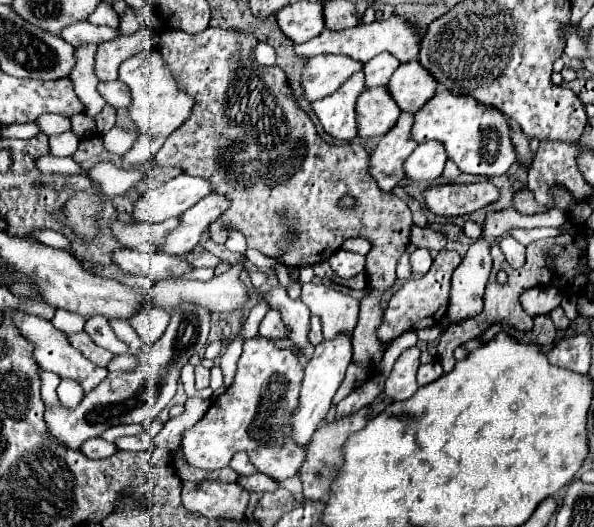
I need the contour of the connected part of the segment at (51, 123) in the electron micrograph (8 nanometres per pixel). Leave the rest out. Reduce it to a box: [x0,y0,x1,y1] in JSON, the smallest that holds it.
[37,114,71,136]

